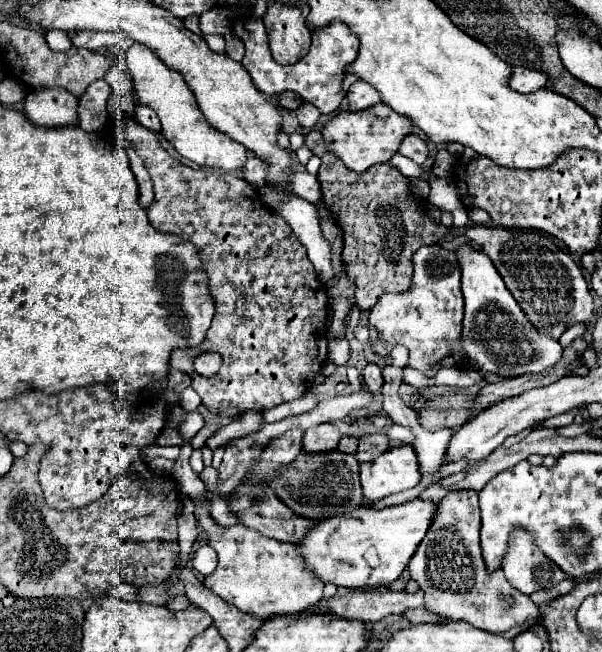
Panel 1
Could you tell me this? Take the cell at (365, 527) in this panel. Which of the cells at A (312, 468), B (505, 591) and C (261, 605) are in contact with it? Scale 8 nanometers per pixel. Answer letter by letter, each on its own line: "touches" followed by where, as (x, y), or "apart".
A: touches (340, 515)
B: touches (425, 534)
C: touches (309, 565)

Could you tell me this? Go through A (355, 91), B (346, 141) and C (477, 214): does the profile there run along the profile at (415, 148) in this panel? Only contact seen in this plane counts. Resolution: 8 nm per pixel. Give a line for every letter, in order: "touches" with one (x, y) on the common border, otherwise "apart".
A: apart
B: touches (402, 141)
C: apart

